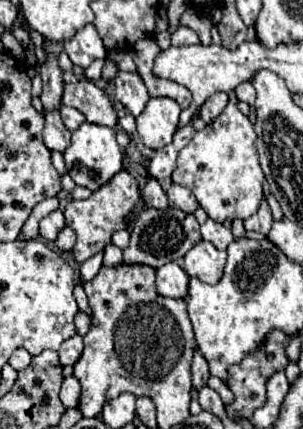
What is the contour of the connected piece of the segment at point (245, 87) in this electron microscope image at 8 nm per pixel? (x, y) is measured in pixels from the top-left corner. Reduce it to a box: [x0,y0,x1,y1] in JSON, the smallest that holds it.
[234,82,256,104]

